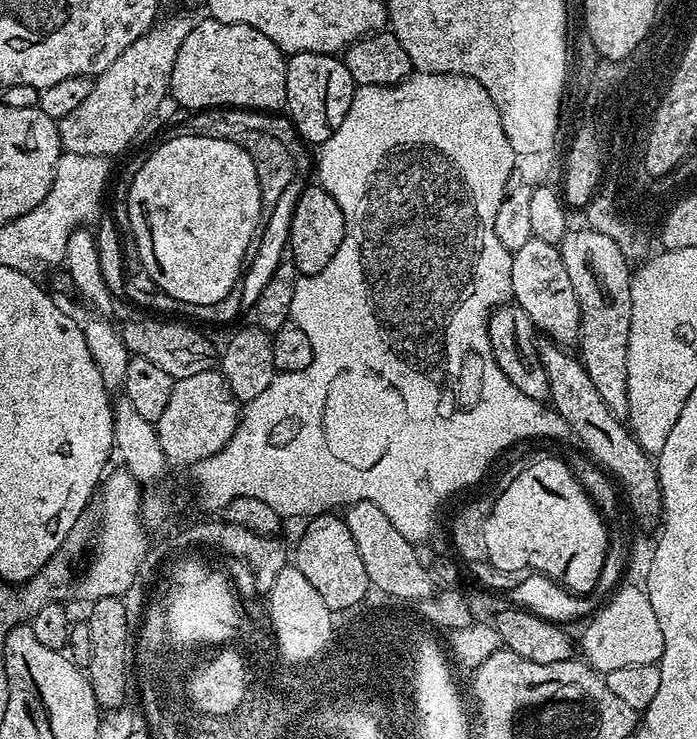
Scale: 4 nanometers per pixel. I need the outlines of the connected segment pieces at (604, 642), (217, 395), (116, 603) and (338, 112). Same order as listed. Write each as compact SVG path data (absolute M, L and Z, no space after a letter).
M617 587L607 597L608 604L601 603L592 612L580 640L578 636L583 659L601 674L619 670L621 666L656 664L662 658L662 626L658 626L658 617L654 615L654 606L650 606L647 591L643 587L624 587Z
M201 370L190 378L175 381L170 390L170 402L162 410L162 418L154 421L162 452L173 465L191 466L218 454L230 442L240 424L241 401L230 390L228 377L219 370Z
M111 596L110 598L102 598L100 600L91 601L90 607L92 607L92 613L89 616L86 616L87 624L90 628L91 641L93 643L93 653L91 655L90 666L86 670L86 675L88 681L90 682L90 686L94 690L94 698L96 699L96 703L100 705L101 709L111 710L114 708L122 708L125 707L129 703L128 701L128 676L130 680L130 673L133 671L134 663L133 663L133 655L134 655L134 636L128 633L128 608L124 605L125 601L121 599L119 596Z
M293 52L287 57L286 66L286 115L296 128L300 139L309 145L325 144L342 126L346 110L350 110L352 95L357 85L350 78L343 59L326 52Z

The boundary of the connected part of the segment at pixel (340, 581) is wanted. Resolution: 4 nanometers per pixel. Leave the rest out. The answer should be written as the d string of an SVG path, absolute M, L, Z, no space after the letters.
M339 515L313 516L305 524L308 525L296 544L296 554L294 550L294 566L302 570L310 586L322 594L322 602L326 602L333 613L340 614L354 607L370 592L366 566L362 566L362 554L358 554L358 546L354 546L354 534L350 534L346 522Z

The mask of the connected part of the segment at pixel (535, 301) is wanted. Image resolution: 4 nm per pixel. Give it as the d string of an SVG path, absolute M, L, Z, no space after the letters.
M533 238L522 246L522 250L512 253L512 300L526 310L537 333L544 335L545 332L551 343L572 346L579 341L581 320L578 297L574 294L557 245Z

